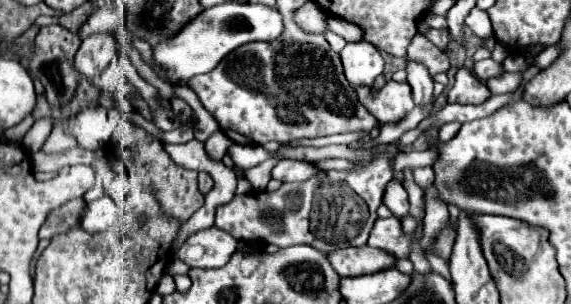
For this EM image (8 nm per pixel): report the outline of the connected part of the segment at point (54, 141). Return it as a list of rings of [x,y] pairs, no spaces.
[[[63,118],[59,124],[53,126],[51,136],[49,136],[49,138],[45,140],[45,144],[41,146],[41,150],[43,150],[45,154],[63,152],[63,150],[67,150],[67,148],[75,148],[75,146],[77,146],[77,142],[65,132],[65,122],[67,122],[67,118]]]

